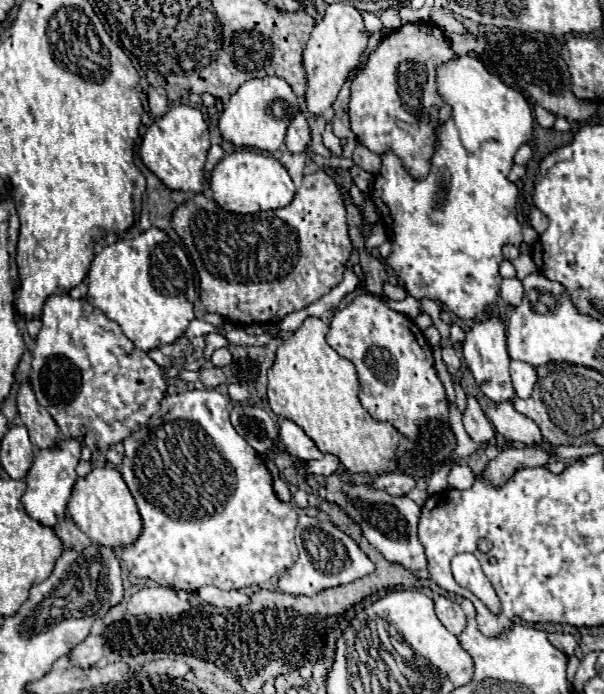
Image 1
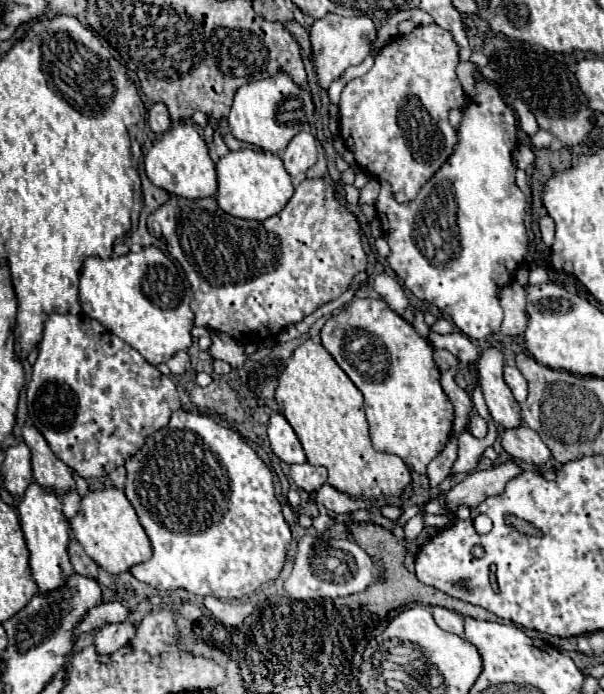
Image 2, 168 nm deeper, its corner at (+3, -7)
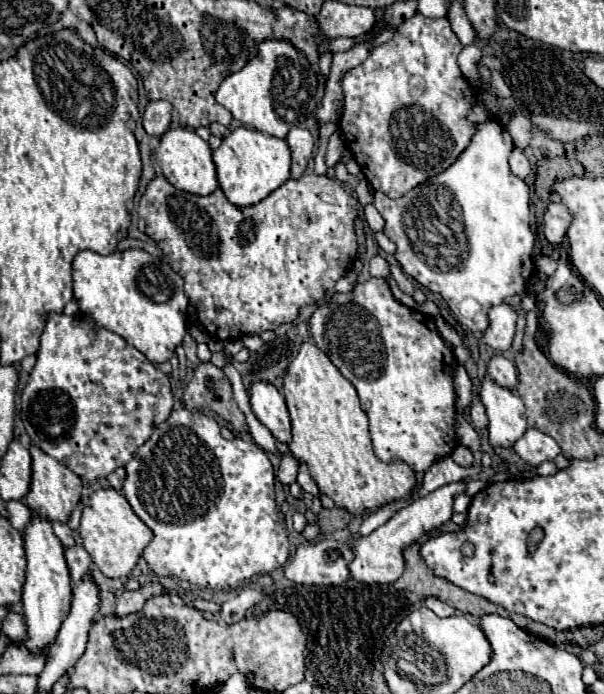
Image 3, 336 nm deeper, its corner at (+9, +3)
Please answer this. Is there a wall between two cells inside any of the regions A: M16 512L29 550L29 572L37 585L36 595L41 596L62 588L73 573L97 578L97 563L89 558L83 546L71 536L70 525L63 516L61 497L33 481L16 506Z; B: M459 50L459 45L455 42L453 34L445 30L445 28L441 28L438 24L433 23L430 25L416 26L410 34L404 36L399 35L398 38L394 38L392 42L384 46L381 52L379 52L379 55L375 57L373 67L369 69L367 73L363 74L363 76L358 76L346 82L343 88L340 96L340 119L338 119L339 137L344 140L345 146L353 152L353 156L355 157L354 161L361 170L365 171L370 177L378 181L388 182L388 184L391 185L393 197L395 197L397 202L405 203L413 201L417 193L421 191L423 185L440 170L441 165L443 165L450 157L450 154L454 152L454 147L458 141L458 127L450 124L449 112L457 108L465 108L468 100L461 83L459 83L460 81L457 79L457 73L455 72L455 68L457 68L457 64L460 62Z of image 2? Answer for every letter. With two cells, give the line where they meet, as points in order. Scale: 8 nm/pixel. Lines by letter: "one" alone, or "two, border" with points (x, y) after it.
A: two, border (71, 537), (67, 544), (67, 553), (74, 572)
B: one

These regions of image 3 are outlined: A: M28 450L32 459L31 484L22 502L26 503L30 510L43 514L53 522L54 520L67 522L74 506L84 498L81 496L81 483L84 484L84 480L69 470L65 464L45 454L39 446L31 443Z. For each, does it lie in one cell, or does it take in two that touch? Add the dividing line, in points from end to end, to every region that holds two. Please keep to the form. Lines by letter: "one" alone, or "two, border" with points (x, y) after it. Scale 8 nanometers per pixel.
A: one

